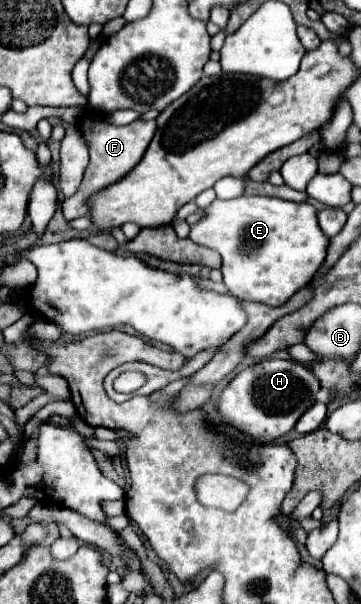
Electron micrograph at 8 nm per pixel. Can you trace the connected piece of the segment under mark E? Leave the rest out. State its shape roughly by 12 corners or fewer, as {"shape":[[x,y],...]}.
{"shape":[[214,200],[190,240],[232,296],[282,306],[330,238],[314,206]]}

